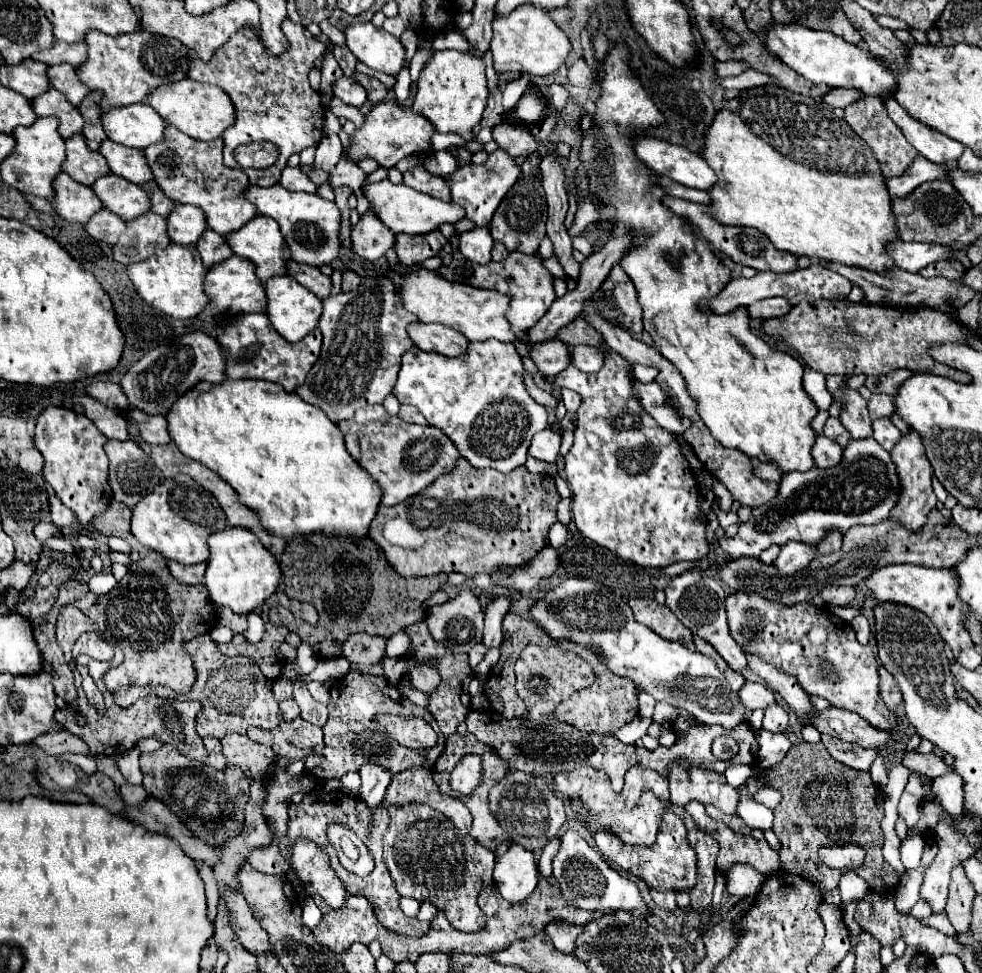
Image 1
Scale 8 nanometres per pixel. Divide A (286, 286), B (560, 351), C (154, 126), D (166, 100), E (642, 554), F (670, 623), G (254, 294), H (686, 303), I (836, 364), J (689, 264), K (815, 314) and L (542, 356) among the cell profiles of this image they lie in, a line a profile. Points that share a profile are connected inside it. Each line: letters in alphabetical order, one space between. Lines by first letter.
A
B L
C
D
E
F
G
H J
I K

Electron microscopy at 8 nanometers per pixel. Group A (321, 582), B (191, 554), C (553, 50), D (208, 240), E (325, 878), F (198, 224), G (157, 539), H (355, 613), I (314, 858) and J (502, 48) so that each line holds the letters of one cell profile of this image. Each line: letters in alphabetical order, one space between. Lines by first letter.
A H
B G
C J
D
E I
F

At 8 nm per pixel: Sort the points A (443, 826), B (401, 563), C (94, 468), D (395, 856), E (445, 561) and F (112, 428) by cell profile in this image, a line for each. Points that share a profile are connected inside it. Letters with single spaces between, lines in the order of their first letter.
A D
B E
C
F

